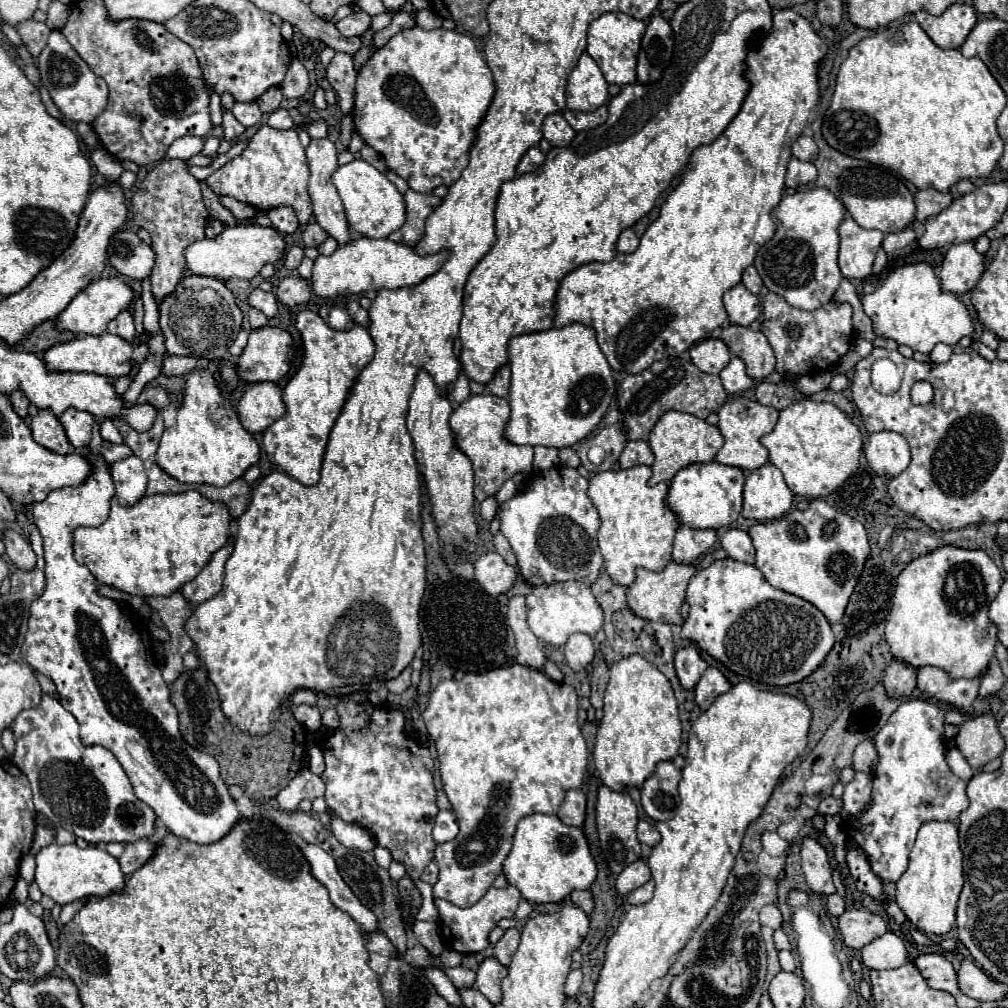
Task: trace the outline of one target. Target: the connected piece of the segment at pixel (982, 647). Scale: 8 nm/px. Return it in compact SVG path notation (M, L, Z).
M941 546L907 564L897 578L885 638L895 658L907 664L945 668L953 678L979 676L995 656L997 626L989 620L989 604L1003 584L999 566L983 550Z

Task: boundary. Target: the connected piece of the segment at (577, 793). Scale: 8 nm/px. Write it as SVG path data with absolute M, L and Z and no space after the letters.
M569 790L557 816L563 824L583 826L585 822L585 794L581 790Z

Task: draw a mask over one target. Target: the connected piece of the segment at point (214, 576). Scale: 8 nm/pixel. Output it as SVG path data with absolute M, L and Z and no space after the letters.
M233 538L229 540L227 546L223 546L219 552L213 554L213 558L209 560L209 564L203 568L203 572L187 582L183 588L181 588L181 594L183 598L191 604L191 606L197 606L209 598L213 598L215 594L219 594L221 590L221 584L223 584L223 570L225 570L225 562L229 558L229 552L233 548Z

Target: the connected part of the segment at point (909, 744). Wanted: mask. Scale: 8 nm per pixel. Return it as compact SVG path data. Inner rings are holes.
M911 698L905 700L887 720L887 724L873 738L875 748L879 752L879 762L873 772L873 804L865 814L847 824L847 834L859 848L865 852L873 872L881 880L897 882L907 868L909 848L915 844L915 834L921 824L929 820L949 820L957 822L959 814L969 806L965 788L967 784L957 778L947 766L947 748L943 744L943 728L945 728L945 710L935 706L927 698Z

